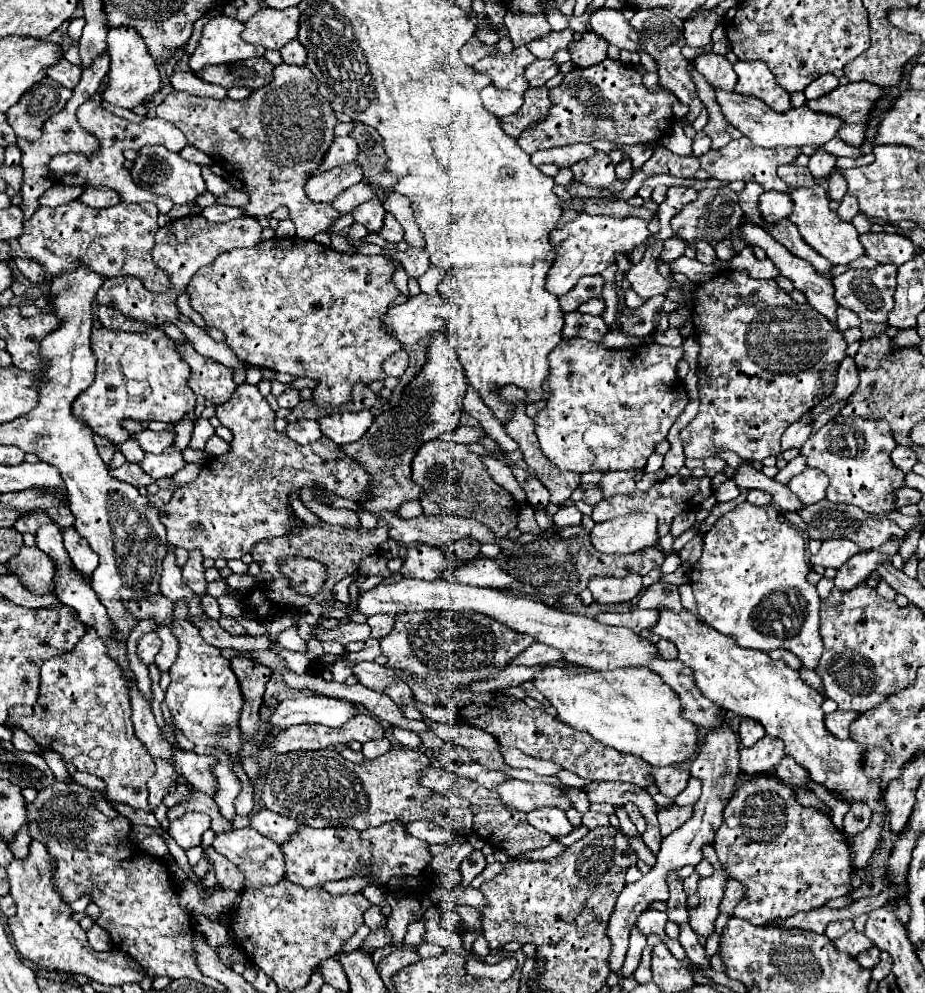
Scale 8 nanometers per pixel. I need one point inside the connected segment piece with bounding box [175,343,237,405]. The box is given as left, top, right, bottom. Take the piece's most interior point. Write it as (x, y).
(208, 378)

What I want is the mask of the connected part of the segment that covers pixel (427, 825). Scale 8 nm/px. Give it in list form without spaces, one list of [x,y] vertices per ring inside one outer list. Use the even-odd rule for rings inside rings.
[[[421,819],[421,821],[413,821],[413,823],[407,823],[405,825],[405,831],[411,833],[413,837],[425,841],[425,843],[447,843],[451,837],[457,837],[455,833],[427,821],[427,819]]]

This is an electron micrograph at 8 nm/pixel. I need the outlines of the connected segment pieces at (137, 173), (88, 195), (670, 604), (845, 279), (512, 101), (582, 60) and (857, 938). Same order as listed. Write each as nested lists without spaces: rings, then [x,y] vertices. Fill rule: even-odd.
[[[145,145],[143,149],[137,151],[137,159],[133,161],[133,167],[131,167],[131,177],[133,177],[133,183],[137,187],[151,189],[157,195],[167,195],[167,197],[173,199],[175,205],[187,203],[191,207],[193,215],[201,213],[201,207],[197,207],[193,203],[197,195],[207,191],[207,187],[203,183],[203,177],[201,177],[201,167],[185,161],[179,153],[167,151],[161,145]]]
[[[85,189],[85,193],[81,195],[81,201],[93,209],[103,209],[103,207],[117,205],[121,197],[117,197],[113,189]]]
[[[657,581],[647,587],[637,603],[641,609],[671,609],[673,613],[681,613],[683,605],[677,593],[677,585]]]
[[[877,265],[873,269],[849,269],[847,273],[833,277],[835,299],[841,307],[849,307],[859,315],[861,321],[885,323],[887,313],[893,309],[893,293],[895,293],[895,265]]]
[[[493,83],[481,91],[481,99],[483,99],[485,107],[499,119],[505,115],[519,113],[519,109],[523,105],[521,93],[509,93],[507,89],[497,89]]]
[[[587,31],[587,33],[583,33],[581,41],[569,45],[569,51],[571,51],[571,59],[575,61],[577,67],[591,67],[591,65],[597,65],[607,59],[607,47],[609,47],[609,43],[605,39],[601,39],[593,31]]]
[[[851,929],[849,933],[845,933],[841,939],[833,941],[833,943],[835,943],[835,947],[837,947],[839,951],[843,951],[843,953],[847,953],[847,955],[853,955],[853,957],[873,947],[873,941],[869,941],[869,939],[865,937],[865,933],[857,933],[855,929]]]

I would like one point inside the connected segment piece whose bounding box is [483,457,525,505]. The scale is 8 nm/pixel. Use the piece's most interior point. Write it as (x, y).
(501, 474)

